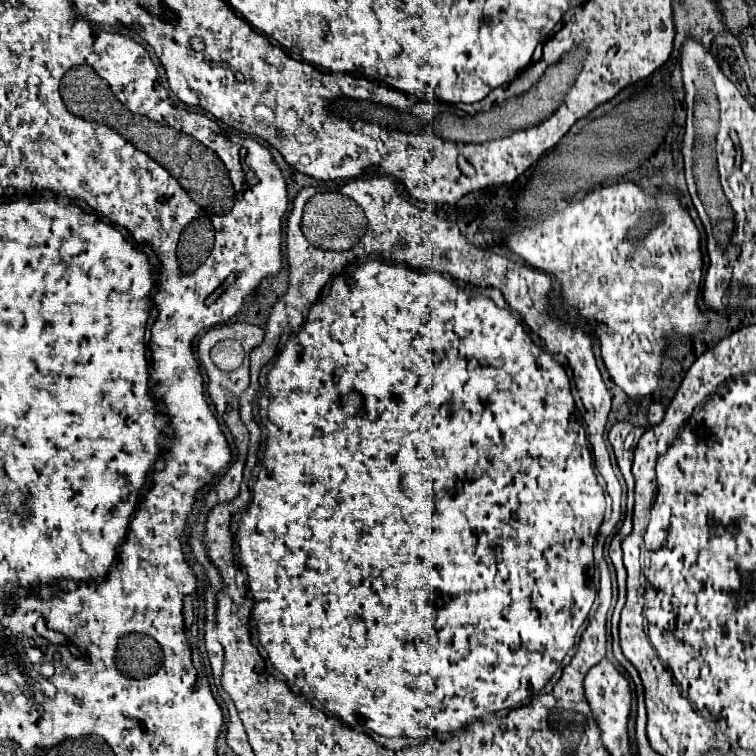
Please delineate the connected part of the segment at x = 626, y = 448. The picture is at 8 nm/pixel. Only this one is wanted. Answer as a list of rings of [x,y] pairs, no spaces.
[[[619,421],[609,431],[609,441],[613,445],[619,469],[627,481],[629,491],[633,491],[633,473],[631,473],[631,461],[633,461],[633,447],[635,447],[635,425],[629,421]]]

